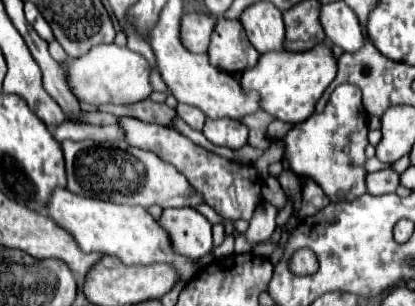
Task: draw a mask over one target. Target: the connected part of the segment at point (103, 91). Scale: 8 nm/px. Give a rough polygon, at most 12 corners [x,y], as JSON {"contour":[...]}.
{"contour":[[99,44],[69,60],[73,94],[91,104],[151,96],[151,64]]}

